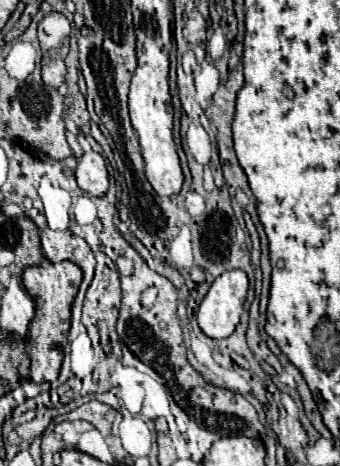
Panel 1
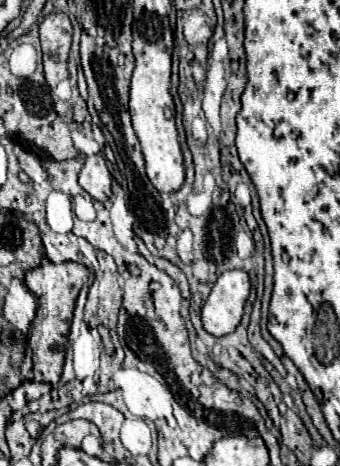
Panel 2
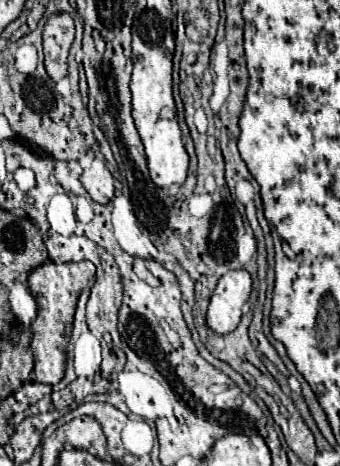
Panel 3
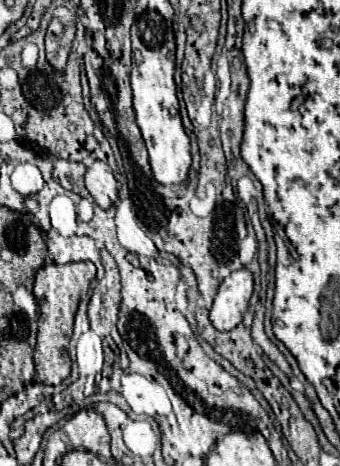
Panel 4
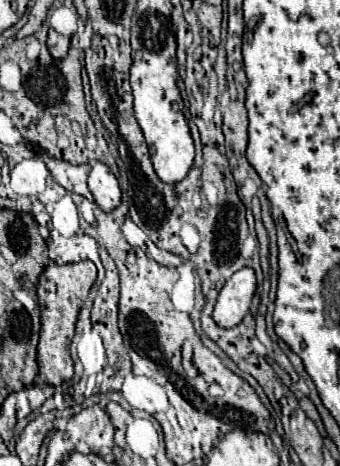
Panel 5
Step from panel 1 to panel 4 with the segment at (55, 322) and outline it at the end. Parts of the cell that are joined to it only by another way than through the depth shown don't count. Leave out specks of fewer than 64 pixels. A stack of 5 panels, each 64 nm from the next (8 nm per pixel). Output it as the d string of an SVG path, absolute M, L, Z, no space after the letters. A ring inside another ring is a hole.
M46 262L34 280L34 296L40 306L40 320L36 348L34 348L34 362L39 382L56 386L70 376L70 356L68 356L68 342L72 338L72 324L78 310L78 302L82 294L88 292L90 282L96 276L96 266L92 262L76 262L58 266L54 262Z

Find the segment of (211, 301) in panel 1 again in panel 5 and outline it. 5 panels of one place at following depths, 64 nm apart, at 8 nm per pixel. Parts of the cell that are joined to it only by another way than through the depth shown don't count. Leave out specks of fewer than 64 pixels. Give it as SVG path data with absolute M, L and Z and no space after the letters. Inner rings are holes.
M242 268L232 274L232 278L220 290L214 306L214 322L220 328L232 328L242 322L248 314L252 296L256 292L256 274L252 268Z

